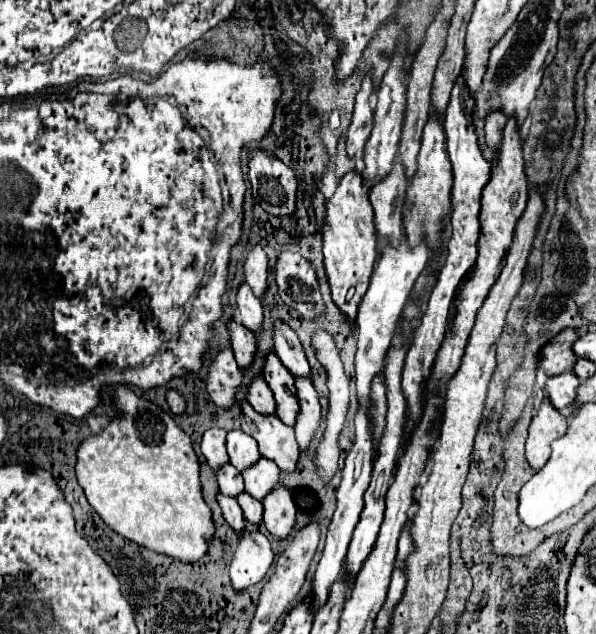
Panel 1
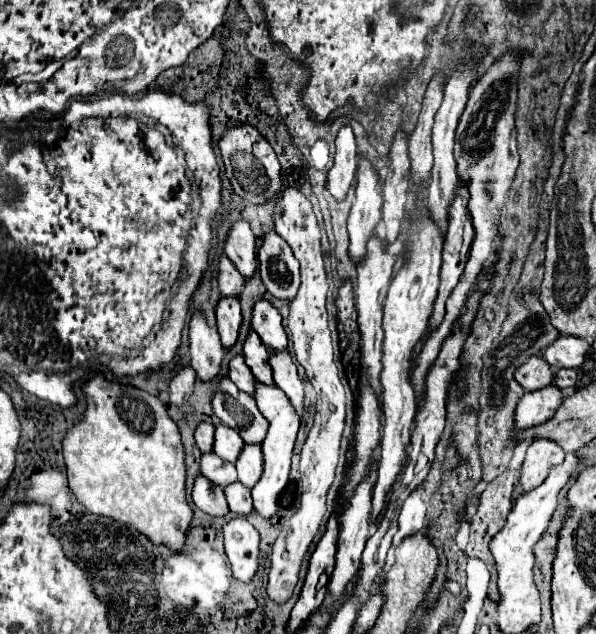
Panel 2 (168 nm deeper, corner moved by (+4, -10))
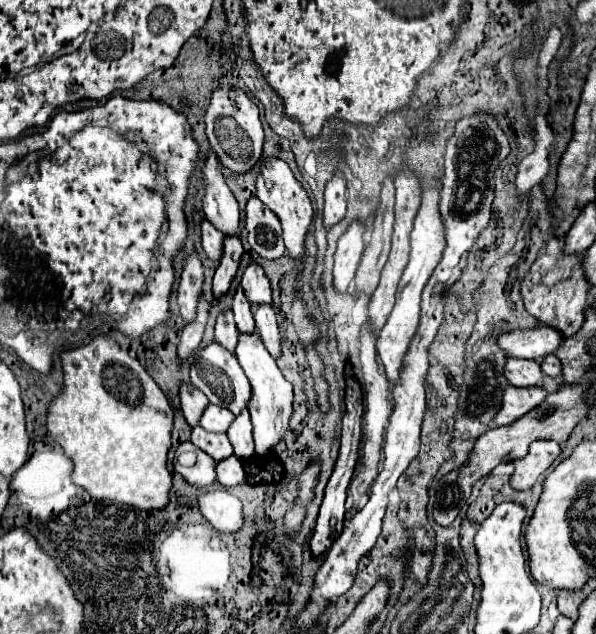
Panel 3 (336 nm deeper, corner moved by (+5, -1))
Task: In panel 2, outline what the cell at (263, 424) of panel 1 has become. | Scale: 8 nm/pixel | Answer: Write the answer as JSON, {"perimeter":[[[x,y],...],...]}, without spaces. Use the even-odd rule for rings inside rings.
{"perimeter":[[[223,376],[217,380],[217,388],[211,398],[213,414],[233,430],[239,430],[239,436],[245,442],[261,442],[267,424],[265,416],[261,416],[253,396],[241,392],[235,388],[235,384],[229,380],[229,376]]]}

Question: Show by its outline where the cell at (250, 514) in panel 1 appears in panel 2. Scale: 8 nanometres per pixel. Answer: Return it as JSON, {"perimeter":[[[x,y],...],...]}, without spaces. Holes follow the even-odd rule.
{"perimeter":[[[241,482],[229,484],[229,488],[225,488],[225,498],[227,498],[229,510],[235,512],[237,516],[247,516],[253,512],[249,488],[245,488]]]}

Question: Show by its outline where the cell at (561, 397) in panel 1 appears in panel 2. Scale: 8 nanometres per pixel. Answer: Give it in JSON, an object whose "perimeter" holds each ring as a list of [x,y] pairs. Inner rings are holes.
{"perimeter":[[[547,386],[537,392],[525,392],[515,408],[517,430],[537,426],[549,420],[563,402],[563,392],[557,386]]]}

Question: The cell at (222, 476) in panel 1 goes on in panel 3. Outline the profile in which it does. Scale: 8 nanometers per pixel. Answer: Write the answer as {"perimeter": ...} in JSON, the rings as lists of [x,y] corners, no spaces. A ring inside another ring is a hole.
{"perimeter":[[[202,427],[192,429],[192,439],[190,439],[198,449],[208,453],[214,461],[224,461],[232,455],[232,445],[226,435],[212,435],[204,431]]]}

